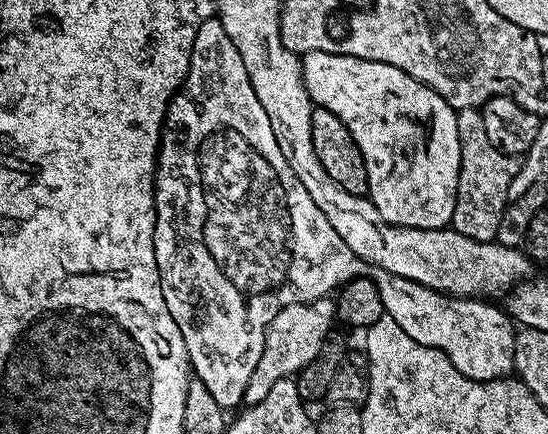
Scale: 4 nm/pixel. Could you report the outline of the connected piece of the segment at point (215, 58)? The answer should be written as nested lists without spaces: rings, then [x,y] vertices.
[[[212,17],[200,25],[196,33],[196,41],[192,45],[186,82],[178,94],[170,100],[166,110],[162,139],[158,143],[158,165],[154,169],[154,208],[156,209],[154,252],[168,313],[172,313],[172,321],[176,321],[184,337],[186,356],[190,359],[193,374],[224,409],[231,409],[230,407],[236,406],[238,402],[241,404],[245,400],[246,386],[252,377],[252,369],[256,369],[256,361],[260,361],[260,353],[264,349],[266,330],[272,317],[276,317],[280,309],[288,305],[310,303],[314,299],[327,298],[350,279],[365,276],[368,271],[368,264],[360,257],[356,257],[356,253],[352,253],[348,245],[344,245],[336,229],[328,225],[328,217],[324,217],[324,213],[316,209],[316,201],[308,197],[308,189],[300,185],[300,177],[296,177],[296,173],[288,169],[288,161],[284,161],[284,153],[280,153],[280,145],[276,145],[276,133],[272,133],[272,121],[268,121],[268,113],[264,113],[264,105],[256,101],[252,81],[248,81],[248,69],[244,69],[244,61],[240,61],[240,53],[236,53],[236,45],[232,45],[228,33],[224,33],[224,25],[217,17]]]

